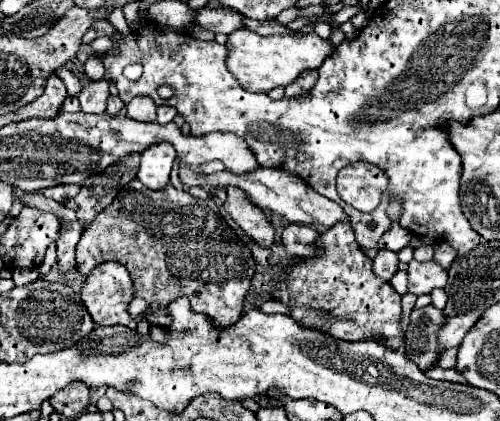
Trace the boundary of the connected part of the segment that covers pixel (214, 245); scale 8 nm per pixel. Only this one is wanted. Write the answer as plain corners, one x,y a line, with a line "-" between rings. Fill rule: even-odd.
134,178
124,190
120,190
118,198
96,216
92,226
82,234
76,248
76,266
82,276
88,276
96,266
114,260
126,266
130,278
134,282
134,298
144,298
148,302
148,310
144,310
146,320
152,326
168,328
172,326
172,316
168,314
168,302
186,296
190,300
192,312
206,314
212,318
216,328
232,326
240,320
244,298
250,288
250,280
256,270
254,256
250,248
236,236
236,232
222,218
214,200
194,198
186,190
178,190
168,184
164,190
148,190
138,178
-
160,302
160,310
152,312
150,304

